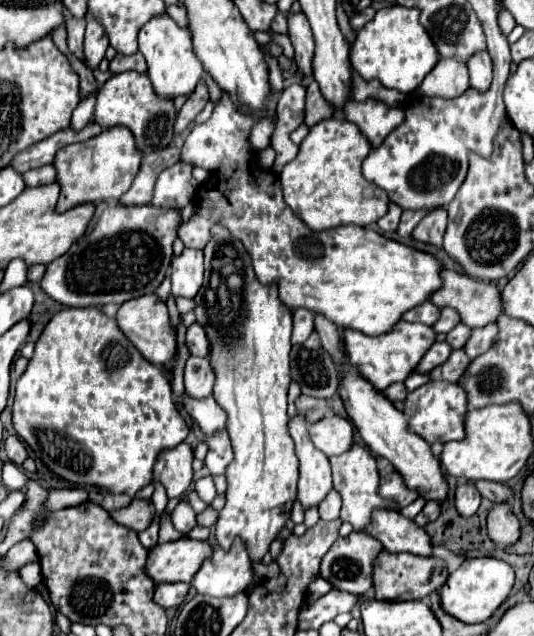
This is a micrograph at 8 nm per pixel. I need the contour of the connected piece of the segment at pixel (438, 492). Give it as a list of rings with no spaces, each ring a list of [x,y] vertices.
[[[346,364],[342,370],[340,396],[344,400],[344,408],[350,416],[350,420],[358,428],[358,432],[360,432],[362,440],[368,444],[368,448],[374,454],[386,458],[400,472],[400,476],[404,478],[404,482],[410,490],[418,492],[424,500],[436,500],[438,504],[442,504],[448,498],[448,482],[442,474],[440,462],[432,454],[430,444],[406,428],[404,412],[396,410],[392,406],[392,402],[386,400],[376,388],[370,388],[370,384],[366,384],[366,380],[362,380],[358,376],[358,372],[354,372],[354,368],[350,368],[350,364]]]

